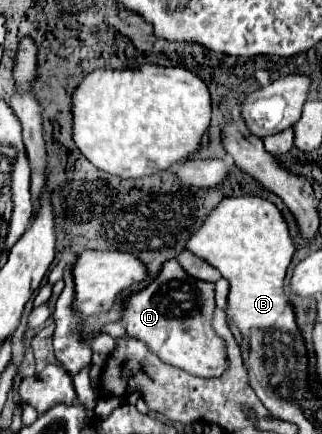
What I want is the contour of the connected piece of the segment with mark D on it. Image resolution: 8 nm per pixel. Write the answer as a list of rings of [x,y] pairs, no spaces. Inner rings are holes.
[[[171,259],[163,265],[159,277],[151,285],[133,295],[121,323],[125,325],[127,335],[143,341],[165,363],[197,377],[221,377],[229,367],[229,359],[225,339],[213,331],[213,289],[215,283],[193,279],[175,259]],[[199,319],[203,319],[205,327],[197,325]]]

